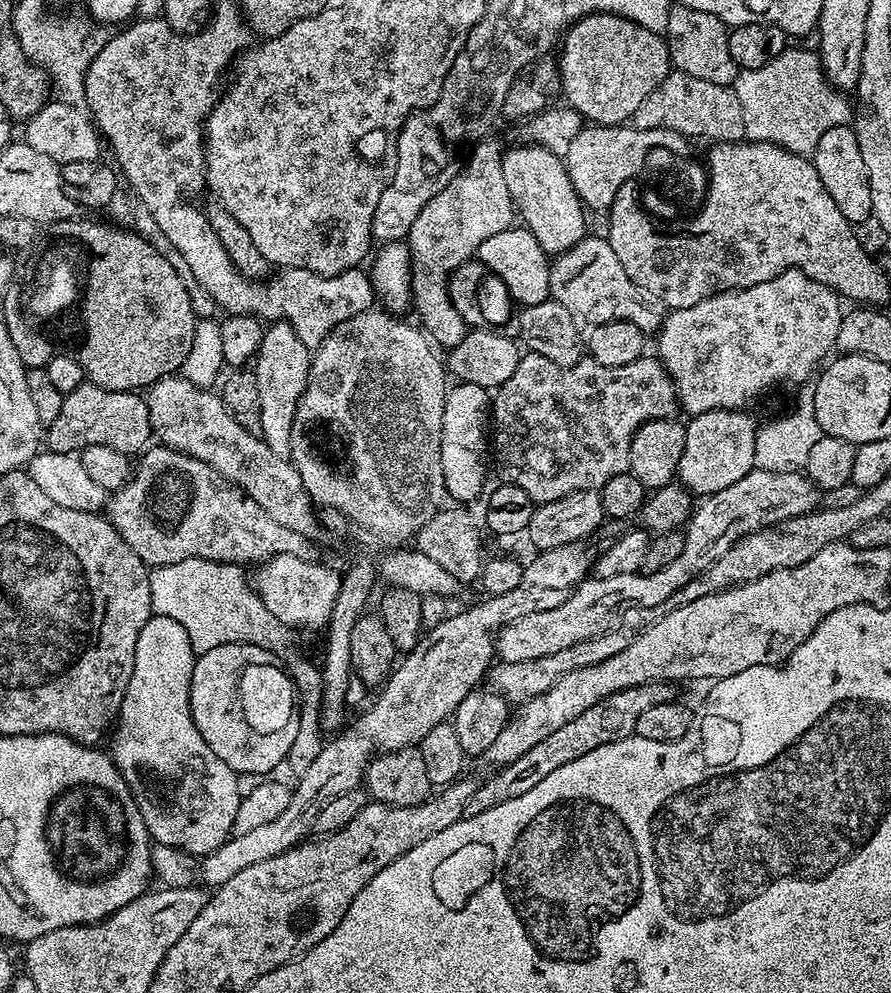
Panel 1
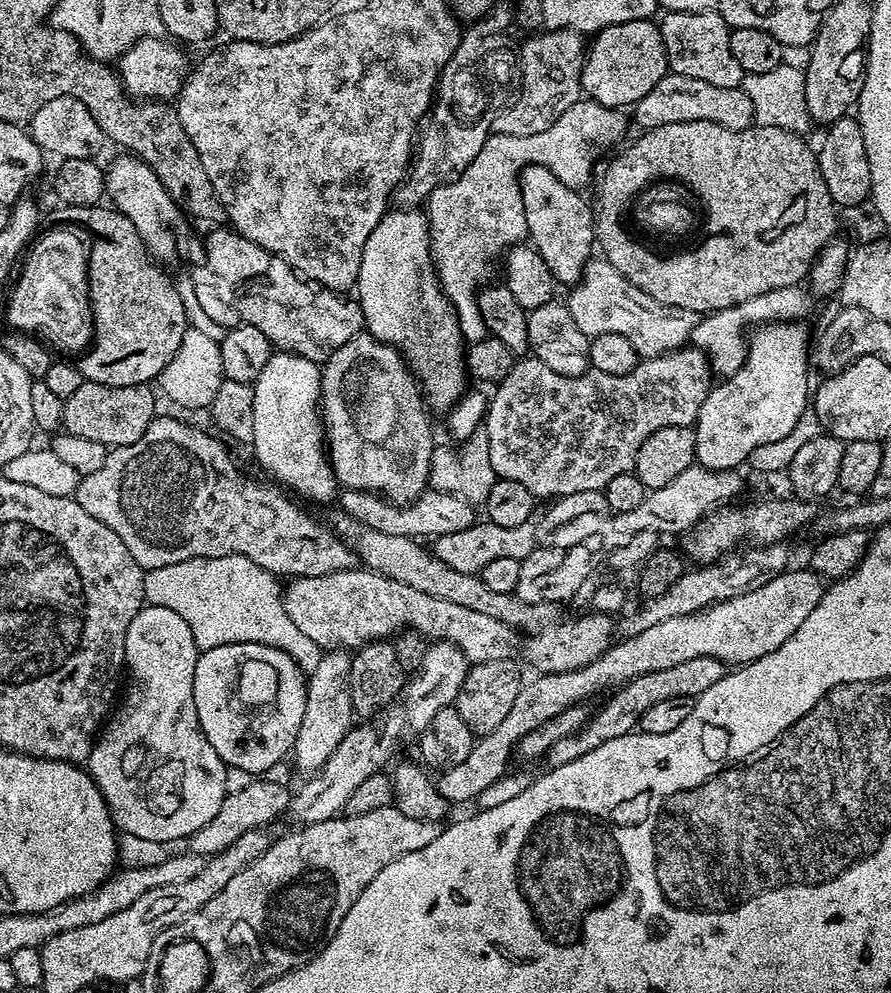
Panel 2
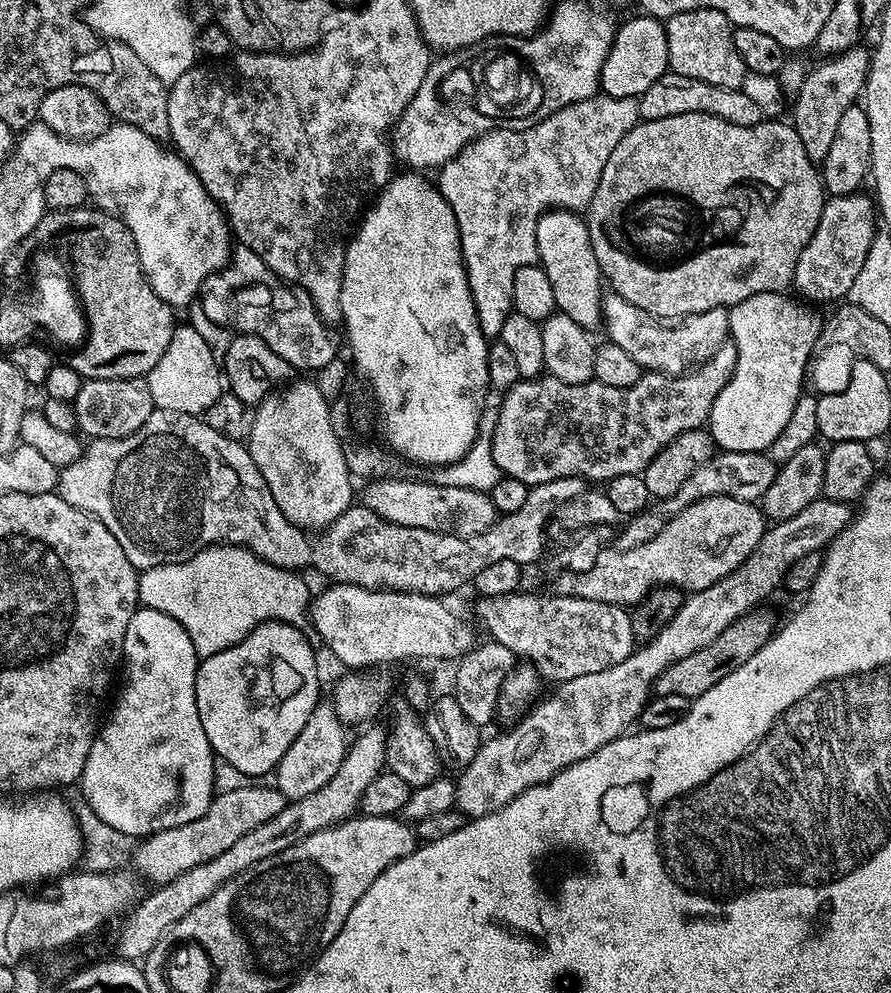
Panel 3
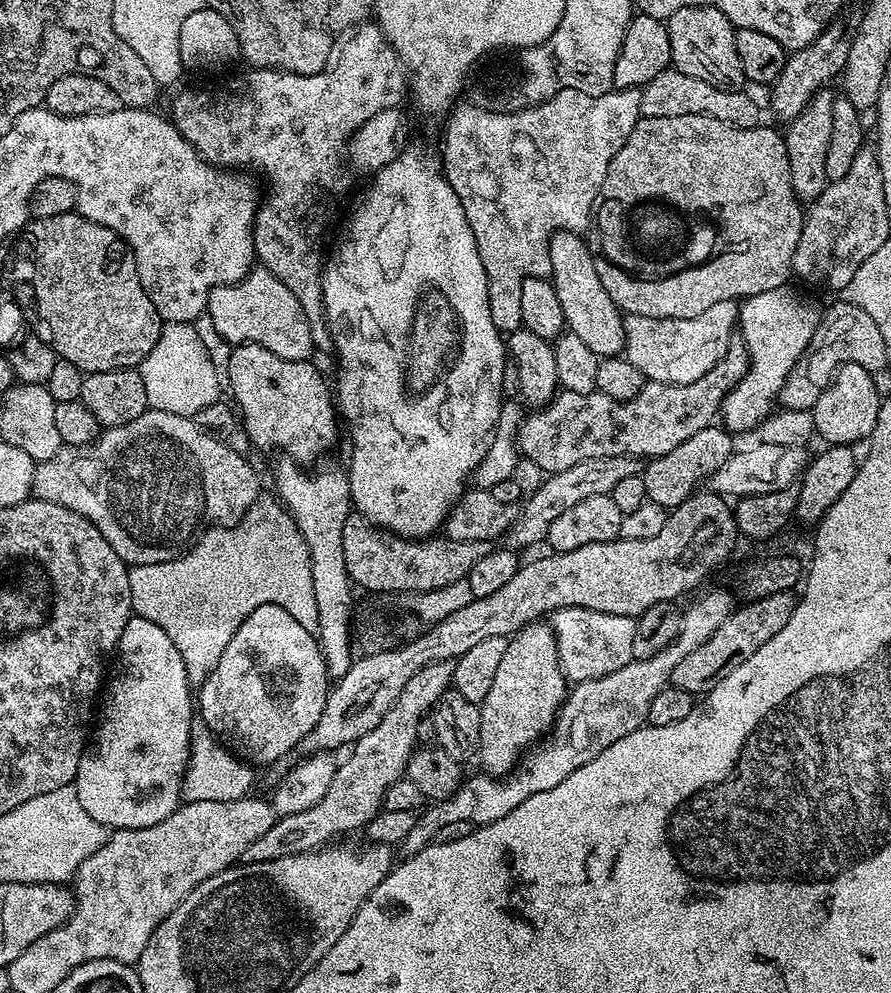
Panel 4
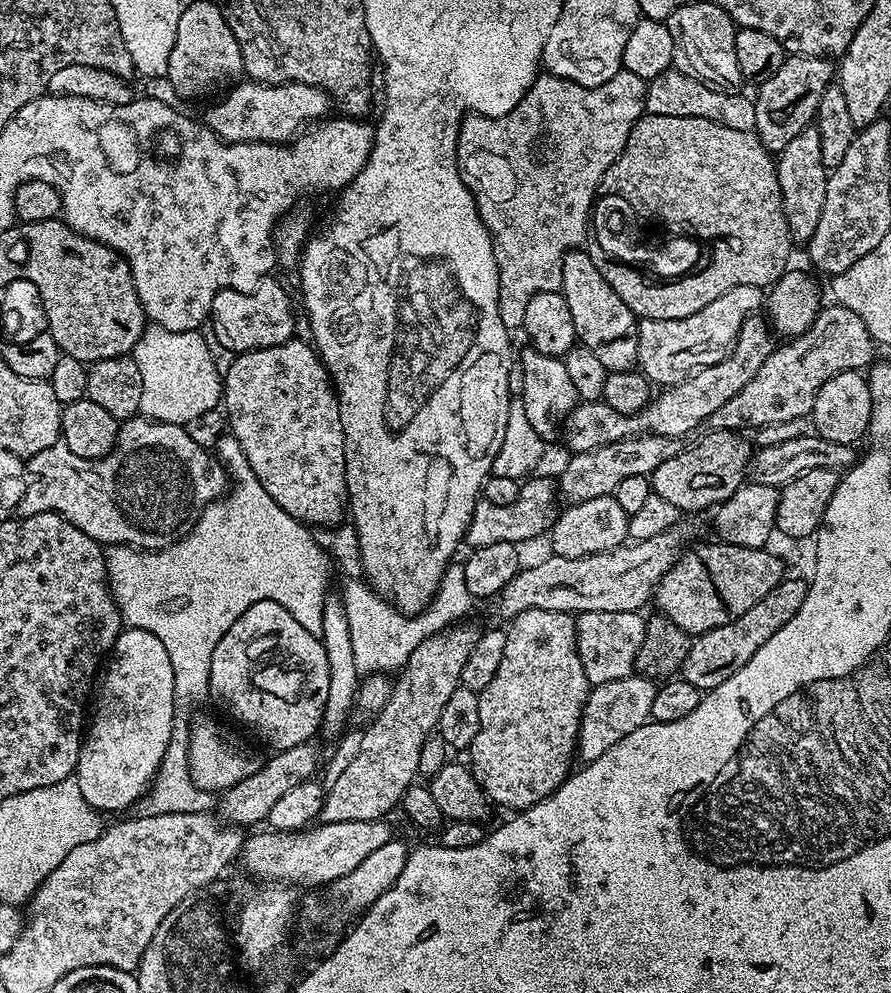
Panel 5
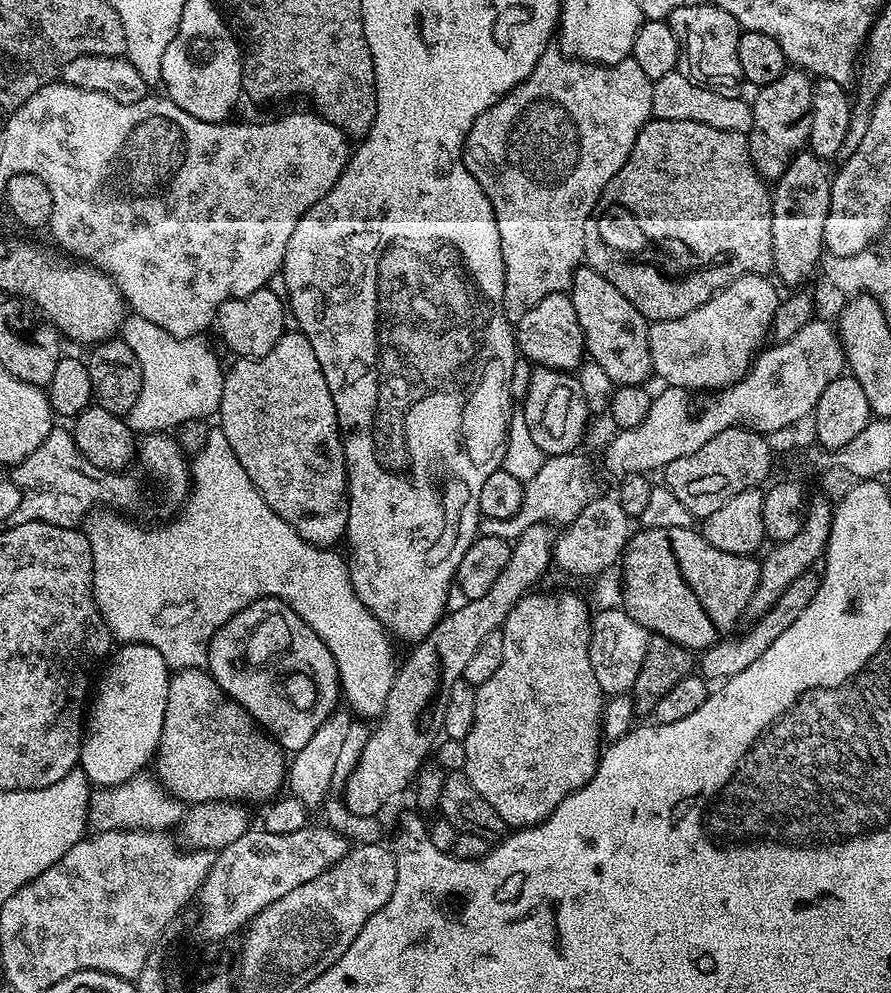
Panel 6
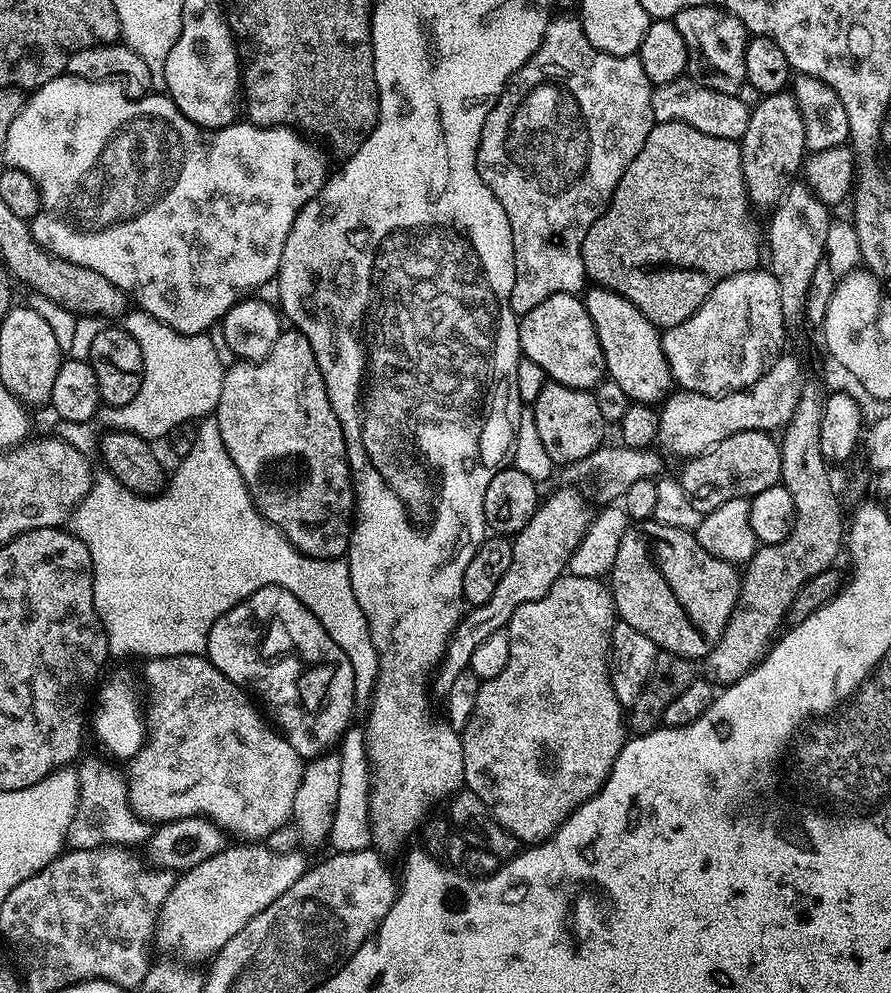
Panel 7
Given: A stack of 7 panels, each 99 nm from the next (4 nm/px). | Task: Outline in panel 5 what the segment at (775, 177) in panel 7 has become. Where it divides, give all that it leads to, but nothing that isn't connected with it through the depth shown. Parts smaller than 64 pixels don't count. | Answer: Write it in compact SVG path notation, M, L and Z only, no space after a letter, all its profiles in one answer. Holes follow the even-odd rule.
M785 55L778 74L759 81L756 89L756 137L766 150L779 154L786 150L791 140L802 134L815 121L818 102L822 94L833 83L834 64L823 56Z

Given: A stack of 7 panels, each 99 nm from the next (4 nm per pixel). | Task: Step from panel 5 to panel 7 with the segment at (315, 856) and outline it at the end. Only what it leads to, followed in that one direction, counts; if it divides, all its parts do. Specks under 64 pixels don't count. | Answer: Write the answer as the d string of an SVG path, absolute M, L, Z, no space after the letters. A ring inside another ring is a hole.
M240 842L235 846L237 848L225 846L221 852L214 854L214 858L206 858L206 862L198 862L198 866L177 875L176 884L170 890L156 920L154 933L155 947L157 945L162 951L169 952L172 955L169 957L185 962L184 960L207 961L215 956L222 950L222 946L226 946L226 942L230 942L230 938L234 938L234 934L238 934L238 930L242 930L242 926L246 926L246 922L250 922L250 918L254 918L254 914L266 910L274 898L286 894L286 890L290 890L290 886L294 886L294 882L298 882L298 878L306 871L303 851L274 854L256 842Z

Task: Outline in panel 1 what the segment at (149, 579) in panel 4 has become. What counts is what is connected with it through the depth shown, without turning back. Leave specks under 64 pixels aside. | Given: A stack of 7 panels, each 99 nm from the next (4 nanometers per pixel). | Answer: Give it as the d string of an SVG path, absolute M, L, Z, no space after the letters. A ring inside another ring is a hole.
M186 558L172 565L153 567L150 572L150 602L155 615L174 618L190 638L193 653L209 652L223 644L253 644L271 652L288 670L298 693L298 734L288 751L287 767L292 767L298 778L322 754L326 743L320 723L322 690L320 668L312 665L296 649L297 633L287 624L278 622L256 593L255 587L244 577L245 569L239 564L219 564L217 560Z

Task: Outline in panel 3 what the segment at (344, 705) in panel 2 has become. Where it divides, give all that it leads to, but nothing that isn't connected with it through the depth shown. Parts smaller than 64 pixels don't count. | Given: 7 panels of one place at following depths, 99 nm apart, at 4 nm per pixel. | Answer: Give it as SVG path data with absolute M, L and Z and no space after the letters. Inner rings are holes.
M331 703L317 704L316 709L312 711L310 722L302 726L302 734L298 734L294 742L290 742L290 750L286 750L286 754L282 754L282 758L276 763L274 787L290 802L306 798L314 794L314 790L322 790L322 786L326 786L326 782L334 778L338 766L342 766L342 758L350 743L349 737L344 737L344 732L345 725L336 717Z

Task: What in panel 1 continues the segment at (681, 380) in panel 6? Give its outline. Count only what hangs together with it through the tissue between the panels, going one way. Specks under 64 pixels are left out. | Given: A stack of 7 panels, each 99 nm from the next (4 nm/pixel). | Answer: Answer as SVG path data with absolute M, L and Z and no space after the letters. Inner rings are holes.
M585 235L573 248L559 253L551 265L551 299L566 306L580 326L627 320L645 334L659 333L660 325L664 323L666 305L650 294L650 290L642 290L642 286L630 279L626 270L622 270L622 262L618 262L618 254L614 254L607 239Z

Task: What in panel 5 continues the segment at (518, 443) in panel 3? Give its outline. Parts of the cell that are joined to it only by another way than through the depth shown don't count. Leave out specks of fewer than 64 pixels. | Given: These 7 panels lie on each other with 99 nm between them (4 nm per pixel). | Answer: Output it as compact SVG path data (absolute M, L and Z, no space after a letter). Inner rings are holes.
M750 318L742 326L736 346L726 359L704 368L701 372L695 372L693 376L687 376L679 384L665 387L660 397L657 395L650 399L640 412L632 416L623 416L603 402L577 403L576 408L564 419L562 440L564 436L568 443L567 451L572 454L592 452L602 444L626 440L641 433L684 438L687 432L694 431L699 424L707 425L709 418L722 410L722 406L726 406L726 402L730 402L730 398L734 398L734 394L738 394L738 390L742 390L742 386L746 386L746 382L754 378L754 374L758 374L758 366L766 362L768 353L774 347L774 341L770 337L760 336L760 328L756 322Z

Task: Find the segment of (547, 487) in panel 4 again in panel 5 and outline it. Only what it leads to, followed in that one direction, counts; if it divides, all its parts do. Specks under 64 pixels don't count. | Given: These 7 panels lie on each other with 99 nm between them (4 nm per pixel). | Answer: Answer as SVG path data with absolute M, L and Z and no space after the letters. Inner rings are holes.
M641 434L630 436L626 440L602 444L592 452L578 452L569 455L568 465L558 475L558 492L565 501L577 504L586 502L590 498L602 498L613 495L616 487L626 478L635 476L651 477L655 468L662 466L666 458L680 451L682 447L679 439L655 434Z

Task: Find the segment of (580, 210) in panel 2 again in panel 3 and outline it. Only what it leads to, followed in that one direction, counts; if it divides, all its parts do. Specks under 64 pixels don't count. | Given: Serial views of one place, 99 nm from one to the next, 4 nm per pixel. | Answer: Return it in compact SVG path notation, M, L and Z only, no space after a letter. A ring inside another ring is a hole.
M549 210L543 212L538 218L536 231L536 245L538 246L538 263L544 269L546 278L550 278L550 286L554 286L554 302L558 312L566 315L578 326L587 330L599 329L604 318L602 303L602 277L598 258L594 258L594 246L590 246L590 230L587 219L572 210Z

